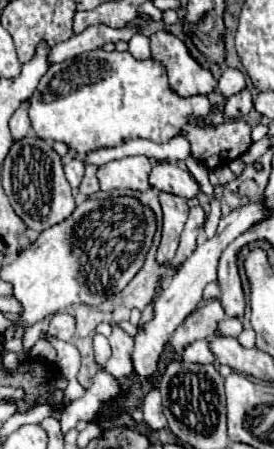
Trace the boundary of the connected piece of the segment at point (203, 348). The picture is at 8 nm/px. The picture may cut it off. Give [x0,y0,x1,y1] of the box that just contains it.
[182,341,216,363]

